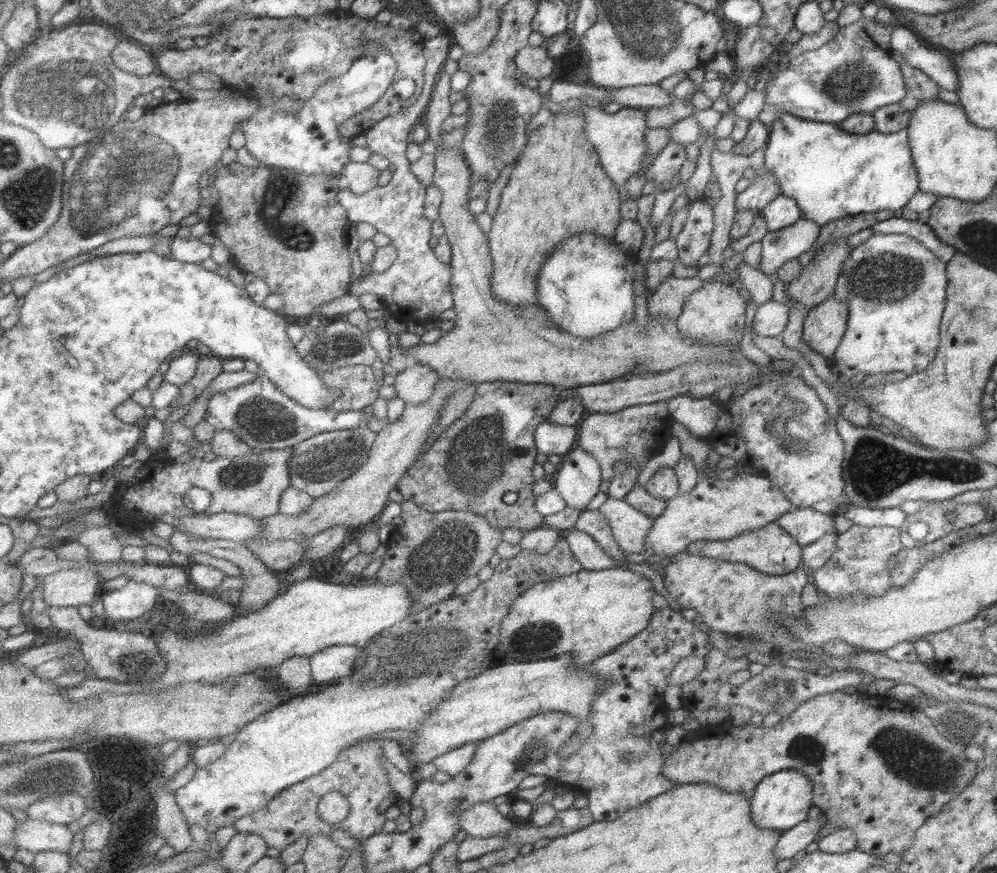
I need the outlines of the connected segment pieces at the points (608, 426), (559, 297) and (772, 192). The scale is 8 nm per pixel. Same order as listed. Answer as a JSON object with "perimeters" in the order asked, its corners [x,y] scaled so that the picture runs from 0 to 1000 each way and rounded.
{"perimeters":[[[[659,459],[635,464],[614,473],[589,473],[588,479],[581,485],[582,496],[577,511],[586,513],[600,529],[605,551],[612,551],[616,546],[616,529],[640,536],[659,521],[668,506],[675,483],[669,462],[670,459]]],[[[586,266],[569,273],[551,293],[540,316],[541,351],[550,357],[559,376],[581,387],[603,387],[608,380],[618,378],[635,364],[637,294],[630,294],[620,285],[616,274],[608,274],[597,267]]],[[[773,198],[764,199],[755,205],[753,212],[738,221],[738,241],[762,242],[777,225],[781,223],[780,208]]]]}

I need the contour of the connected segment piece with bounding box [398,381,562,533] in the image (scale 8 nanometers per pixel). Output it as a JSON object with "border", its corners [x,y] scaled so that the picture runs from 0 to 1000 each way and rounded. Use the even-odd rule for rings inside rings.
{"border":[[[494,436],[479,439],[479,448],[471,463],[470,470],[452,488],[449,488],[429,515],[409,538],[408,545],[402,549],[399,560],[407,574],[415,574],[426,585],[442,588],[446,585],[476,586],[505,606],[521,606],[531,611],[547,601],[547,591],[539,585],[538,569],[535,566],[537,548],[537,527],[540,510],[539,493],[543,485],[550,481],[555,468],[561,463],[563,443],[555,440],[529,440],[527,438]],[[509,564],[520,566],[520,574],[507,577],[505,567]]]}

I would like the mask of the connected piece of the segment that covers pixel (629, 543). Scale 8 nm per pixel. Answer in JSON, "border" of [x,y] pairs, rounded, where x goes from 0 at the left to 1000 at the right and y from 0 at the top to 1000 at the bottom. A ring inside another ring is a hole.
{"border":[[[609,569],[600,582],[605,595],[611,599],[611,608],[615,620],[622,630],[629,635],[643,633],[648,637],[647,622],[651,605],[655,603],[655,593],[639,585],[627,573]]]}

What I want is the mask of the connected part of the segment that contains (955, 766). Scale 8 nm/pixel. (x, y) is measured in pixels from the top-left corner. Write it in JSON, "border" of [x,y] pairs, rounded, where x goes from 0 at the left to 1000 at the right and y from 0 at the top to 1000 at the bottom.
{"border":[[[836,792],[832,794],[817,796],[811,798],[809,804],[801,805],[795,816],[792,816],[787,822],[783,822],[773,833],[758,832],[753,828],[747,828],[745,832],[737,832],[731,825],[712,833],[701,832],[698,836],[691,837],[685,848],[677,855],[675,859],[667,866],[663,876],[663,888],[669,890],[669,893],[677,899],[691,897],[709,897],[719,899],[728,906],[744,907],[751,915],[755,912],[756,903],[761,896],[779,884],[780,882],[797,881],[804,884],[805,889],[811,891],[814,900],[814,923],[821,926],[826,943],[822,945],[820,953],[821,959],[829,958],[832,953],[838,953],[843,948],[851,948],[859,958],[859,971],[866,976],[876,977],[878,981],[890,982],[892,978],[903,979],[908,976],[916,964],[918,952],[937,932],[940,932],[950,920],[954,919],[979,889],[981,874],[971,871],[968,866],[967,857],[970,852],[950,848],[938,834],[936,827],[927,816],[912,803],[906,804],[900,801],[892,800],[888,795],[870,795],[857,792],[855,795],[848,793]]]}

